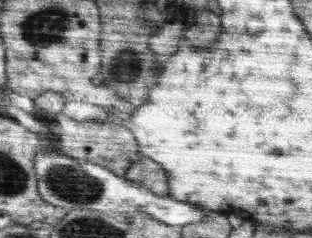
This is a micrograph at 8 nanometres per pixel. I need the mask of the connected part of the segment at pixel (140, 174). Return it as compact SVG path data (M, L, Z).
M140 159L138 163L132 164L124 177L136 182L138 185L143 185L146 189L151 190L152 193L169 195L170 186L167 182L167 173L153 159Z

